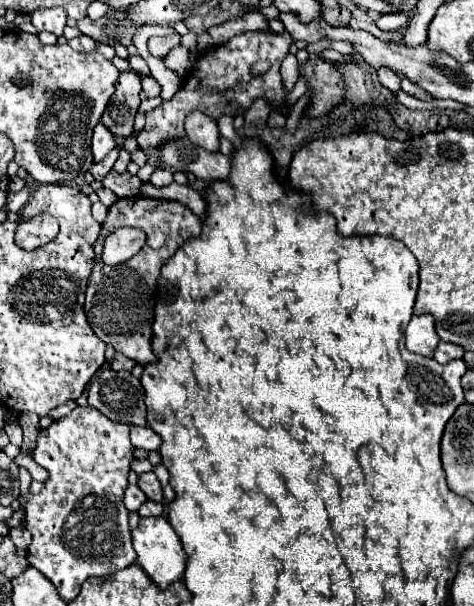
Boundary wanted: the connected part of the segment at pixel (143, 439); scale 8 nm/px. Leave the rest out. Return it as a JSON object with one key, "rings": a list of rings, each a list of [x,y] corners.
{"rings":[[[135,425],[135,427],[131,427],[129,437],[137,449],[145,449],[145,451],[157,451],[157,447],[161,445],[161,437],[149,427]]]}

